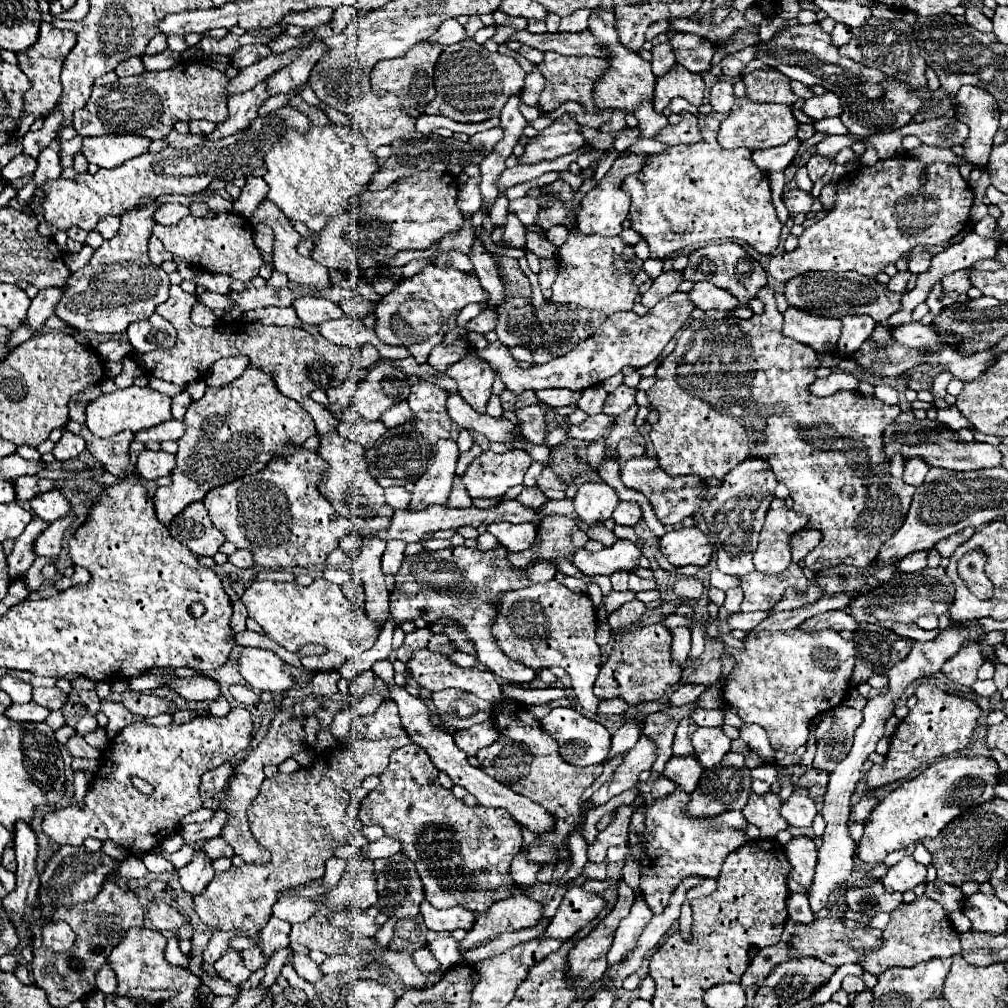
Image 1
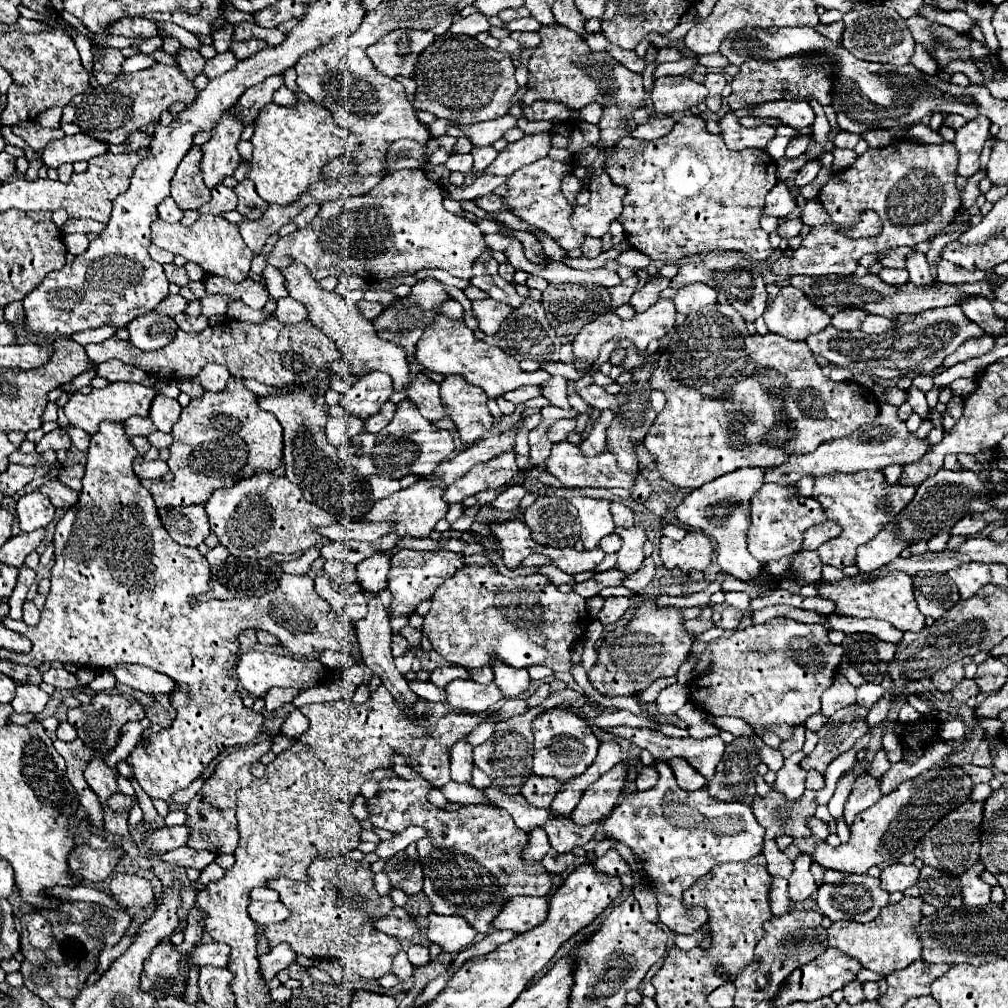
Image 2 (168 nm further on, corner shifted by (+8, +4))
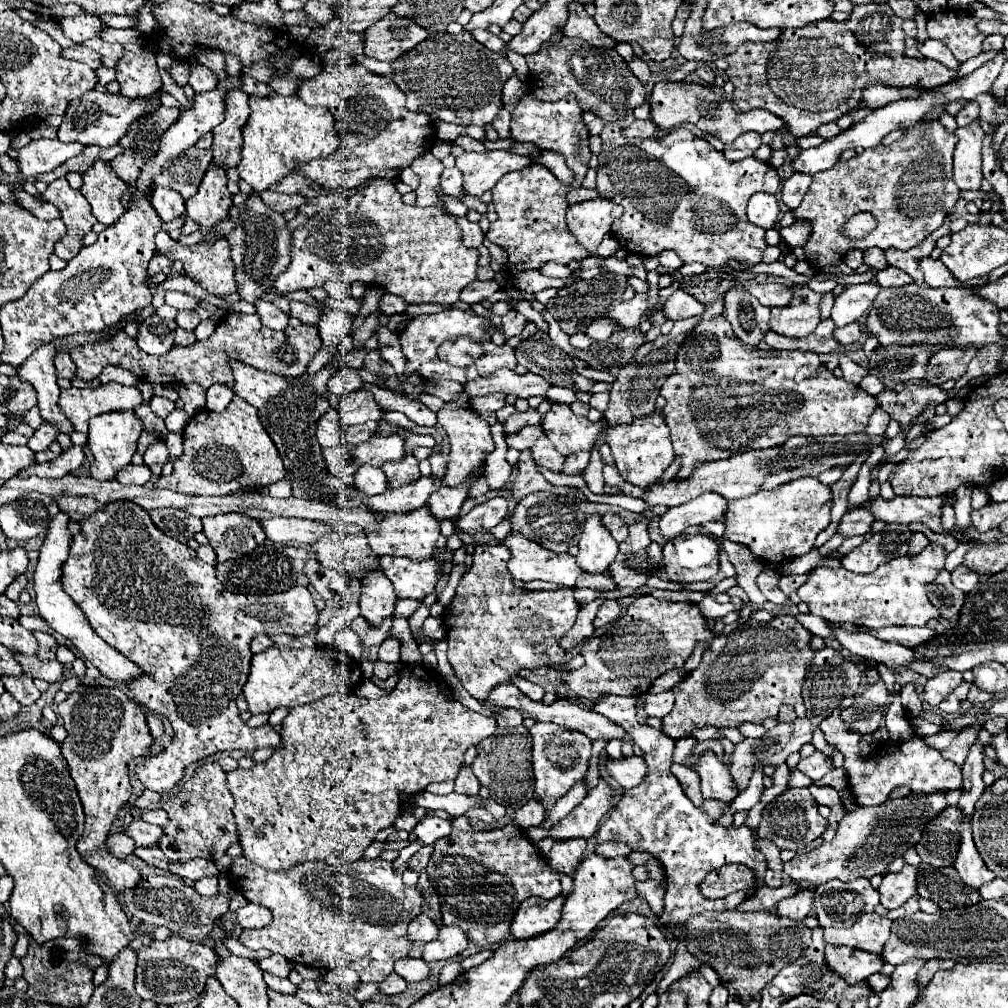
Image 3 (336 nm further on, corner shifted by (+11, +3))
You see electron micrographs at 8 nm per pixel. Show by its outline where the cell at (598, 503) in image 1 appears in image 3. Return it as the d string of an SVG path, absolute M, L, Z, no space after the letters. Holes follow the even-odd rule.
M589 514L579 538L577 564L589 574L603 574L617 556L619 544L601 520L601 514Z

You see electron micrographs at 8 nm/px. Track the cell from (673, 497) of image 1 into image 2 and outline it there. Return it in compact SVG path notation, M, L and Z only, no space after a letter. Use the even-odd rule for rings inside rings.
M566 441L552 445L552 451L550 451L550 457L546 463L546 471L550 471L554 477L558 477L566 487L606 487L606 489L622 487L622 489L630 489L636 479L636 473L628 475L618 469L616 459L610 451L604 451L594 457L586 457L580 453L580 449L576 445L570 445Z

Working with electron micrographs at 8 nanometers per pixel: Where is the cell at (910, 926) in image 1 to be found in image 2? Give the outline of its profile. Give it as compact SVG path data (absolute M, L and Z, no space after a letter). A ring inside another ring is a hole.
M904 897L900 903L896 905L886 905L880 915L870 921L870 923L856 923L856 921L836 921L832 923L826 933L828 933L828 947L838 947L840 951L856 957L862 967L882 973L882 975L890 975L892 971L904 969L910 963L914 963L920 957L922 945L918 941L918 937L914 935L914 929L920 925L922 921L922 897L918 899L910 899Z

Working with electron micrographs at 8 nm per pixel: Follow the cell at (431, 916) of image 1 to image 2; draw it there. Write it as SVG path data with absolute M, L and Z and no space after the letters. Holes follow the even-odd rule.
M428 915L428 941L438 945L444 953L456 955L464 947L474 943L476 931L466 923L466 919L456 915Z

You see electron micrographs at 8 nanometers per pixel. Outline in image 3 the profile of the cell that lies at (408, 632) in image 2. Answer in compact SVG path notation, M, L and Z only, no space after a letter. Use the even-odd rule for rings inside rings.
M357 616L357 618L351 622L351 628L359 634L363 646L373 646L373 644L379 646L379 644L387 638L387 634L391 632L391 626L393 626L393 618L383 620L379 626L371 624L371 622L365 620L363 616Z

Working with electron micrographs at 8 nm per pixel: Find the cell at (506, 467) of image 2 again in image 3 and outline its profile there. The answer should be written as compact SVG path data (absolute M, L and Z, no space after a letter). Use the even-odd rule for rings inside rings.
M479 468L475 470L465 482L461 482L459 486L441 486L437 488L433 494L431 494L431 500L427 500L427 506L431 510L431 514L439 520L445 520L445 518L457 518L459 516L459 510L467 498L467 492L471 488L471 484L475 480L481 480L485 478L485 470Z

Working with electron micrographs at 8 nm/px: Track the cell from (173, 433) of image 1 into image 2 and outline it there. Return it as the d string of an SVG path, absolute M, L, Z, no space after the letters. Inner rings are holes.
M156 431L156 433L148 435L148 441L150 441L150 445L152 445L152 447L156 447L156 449L164 449L164 447L170 447L170 443L172 443L172 437L170 437L168 433Z

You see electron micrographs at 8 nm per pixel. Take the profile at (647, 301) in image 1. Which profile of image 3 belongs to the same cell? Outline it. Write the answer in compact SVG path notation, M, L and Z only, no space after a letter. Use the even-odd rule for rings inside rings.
M647 292L645 294L635 294L631 300L617 304L607 316L615 318L619 322L619 326L637 328L637 324L641 320L641 314L647 310L647 300L649 300Z

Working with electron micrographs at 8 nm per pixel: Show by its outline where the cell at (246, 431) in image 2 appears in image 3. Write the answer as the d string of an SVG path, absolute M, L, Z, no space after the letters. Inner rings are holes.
M233 396L223 412L201 410L183 430L183 454L173 460L173 474L157 480L155 488L169 488L187 496L225 496L239 488L267 486L283 480L285 468L279 452L259 422L259 412L241 396Z

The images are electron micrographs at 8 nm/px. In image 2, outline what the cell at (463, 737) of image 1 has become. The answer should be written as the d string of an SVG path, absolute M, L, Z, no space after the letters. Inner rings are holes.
M464 739L452 749L452 781L470 783L472 781L472 745Z

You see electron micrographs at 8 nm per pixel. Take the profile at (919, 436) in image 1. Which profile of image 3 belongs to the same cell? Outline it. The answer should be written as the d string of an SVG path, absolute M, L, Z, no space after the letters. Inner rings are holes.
M867 432L847 434L847 436L825 436L825 438L803 438L795 436L781 446L767 448L767 450L751 450L727 460L715 460L711 464L697 464L695 472L687 480L669 480L665 484L655 484L649 488L647 496L643 498L649 506L665 504L665 506L679 506L689 502L691 498L703 494L705 490L719 492L727 496L727 500L751 496L757 490L773 490L781 484L787 484L797 478L805 476L819 476L825 470L841 468L845 470L851 462L859 458L859 454L871 452L873 446L869 444L871 436Z

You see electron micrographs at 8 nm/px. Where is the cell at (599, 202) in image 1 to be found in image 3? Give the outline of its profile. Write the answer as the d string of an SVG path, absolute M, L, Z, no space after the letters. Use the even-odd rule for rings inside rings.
M597 196L567 208L567 228L589 252L595 252L603 236L611 232L611 224L621 214L623 208L619 204Z

